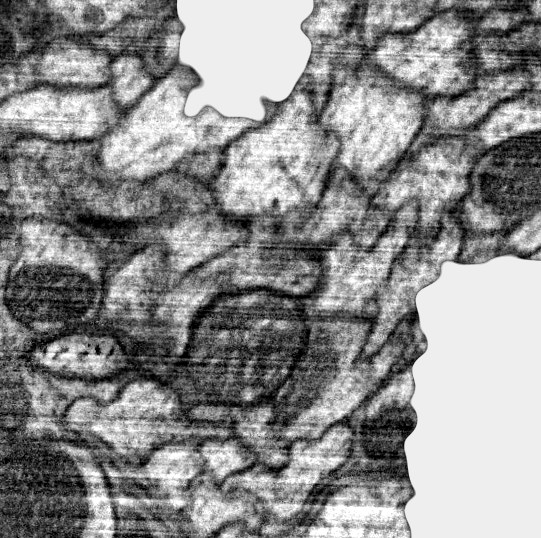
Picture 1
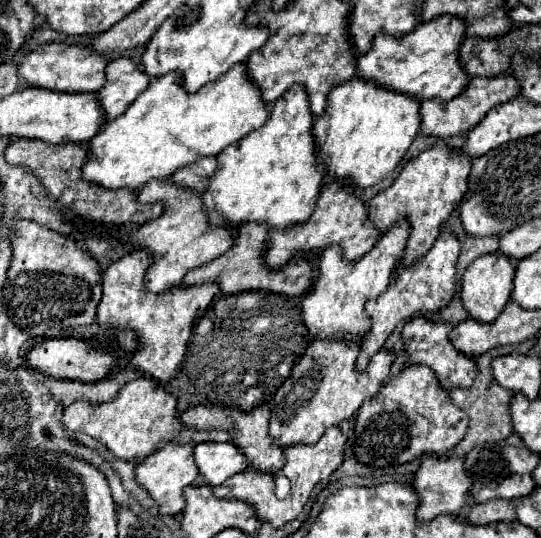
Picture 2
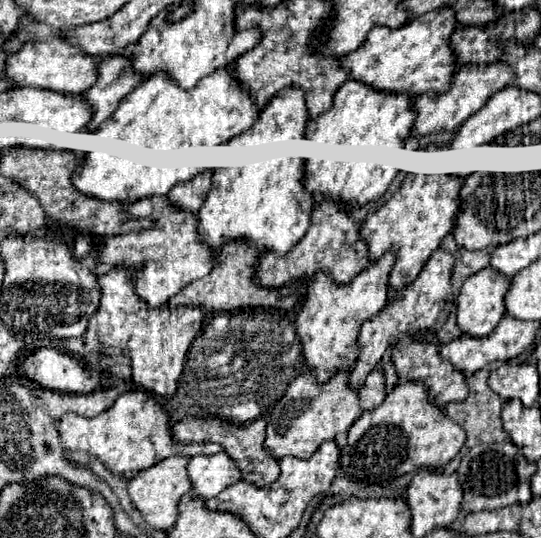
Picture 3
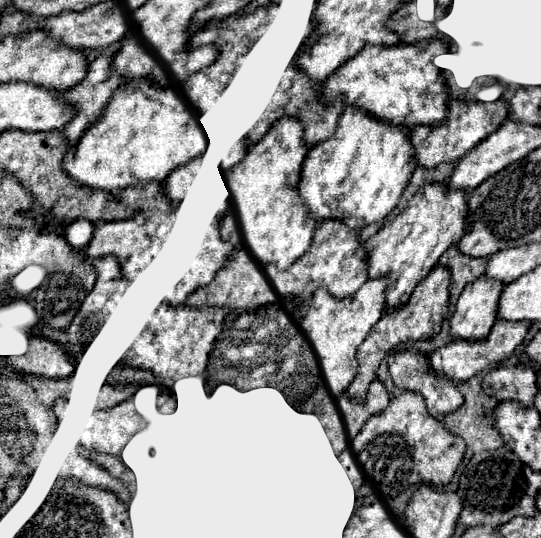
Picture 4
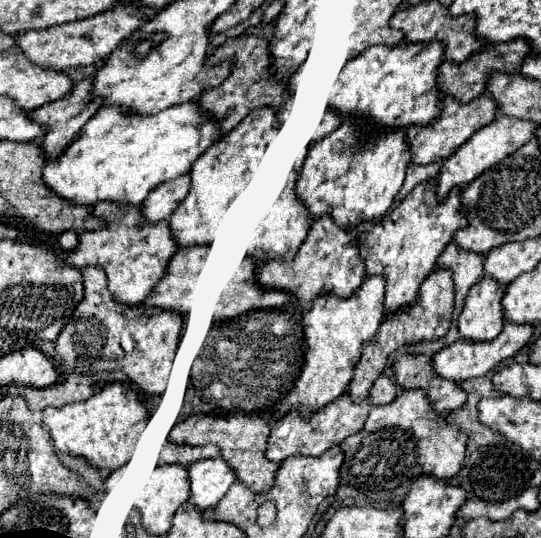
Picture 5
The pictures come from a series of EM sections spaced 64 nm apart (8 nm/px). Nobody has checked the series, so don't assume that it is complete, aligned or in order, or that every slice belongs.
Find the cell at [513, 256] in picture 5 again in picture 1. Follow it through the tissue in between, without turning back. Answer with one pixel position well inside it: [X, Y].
[529, 236]

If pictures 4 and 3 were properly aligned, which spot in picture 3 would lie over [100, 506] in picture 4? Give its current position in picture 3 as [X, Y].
[83, 518]

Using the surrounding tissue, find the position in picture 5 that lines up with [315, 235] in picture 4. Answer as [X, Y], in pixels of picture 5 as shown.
[318, 222]

